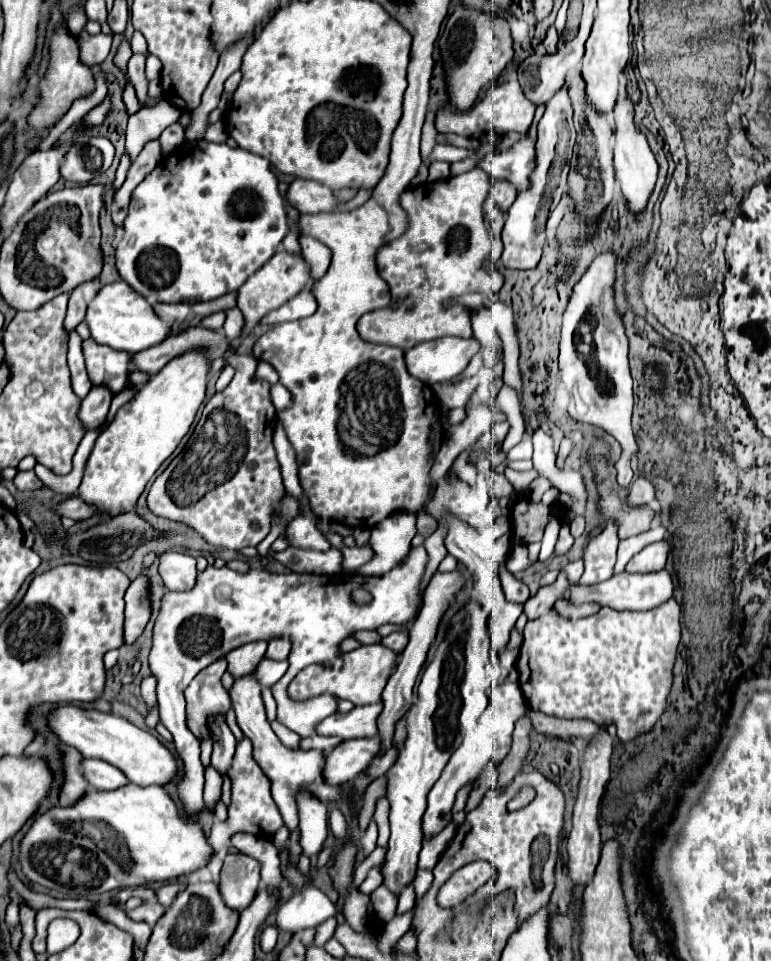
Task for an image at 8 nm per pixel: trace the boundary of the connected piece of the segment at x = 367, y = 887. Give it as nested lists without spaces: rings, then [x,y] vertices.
[[[374,866],[370,872],[368,872],[368,876],[366,876],[366,880],[360,884],[360,892],[364,892],[364,894],[372,894],[378,886],[382,884],[382,874],[380,874],[380,866]]]

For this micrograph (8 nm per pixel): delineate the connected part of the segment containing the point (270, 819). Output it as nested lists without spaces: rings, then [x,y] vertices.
[[[244,738],[236,746],[230,780],[232,780],[232,804],[228,808],[228,822],[212,826],[212,832],[210,832],[210,846],[214,852],[224,850],[226,844],[230,842],[232,834],[236,834],[236,832],[248,832],[254,836],[272,838],[276,834],[276,830],[284,824],[282,816],[278,812],[278,806],[270,794],[270,780],[264,776],[264,772],[258,768],[256,760],[252,758],[252,744],[248,738]]]

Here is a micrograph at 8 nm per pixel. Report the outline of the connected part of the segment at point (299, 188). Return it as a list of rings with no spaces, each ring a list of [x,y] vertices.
[[[292,180],[286,190],[286,202],[300,214],[332,212],[338,206],[334,192],[314,180]]]

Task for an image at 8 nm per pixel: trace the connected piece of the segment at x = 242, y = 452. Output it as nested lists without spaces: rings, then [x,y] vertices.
[[[202,326],[188,328],[182,334],[166,338],[164,342],[160,342],[160,346],[152,346],[148,350],[142,350],[140,354],[134,354],[132,364],[138,370],[156,374],[172,358],[186,354],[190,350],[202,350],[210,360],[224,358],[226,362],[230,362],[230,366],[236,370],[236,374],[234,374],[232,382],[224,388],[224,392],[216,392],[208,400],[208,404],[202,410],[202,418],[196,424],[194,436],[190,436],[184,452],[178,454],[174,458],[174,462],[170,462],[168,468],[154,480],[150,494],[148,494],[148,506],[158,516],[178,520],[178,522],[192,526],[212,546],[222,546],[222,548],[230,548],[230,550],[258,546],[270,532],[272,504],[282,500],[282,496],[286,494],[282,476],[280,476],[280,464],[276,460],[276,452],[272,446],[272,434],[274,434],[274,426],[276,426],[276,408],[272,406],[270,396],[268,396],[270,382],[254,378],[256,366],[258,366],[258,360],[254,356],[236,354],[234,350],[230,350],[230,344],[226,342],[226,336],[222,332],[214,332],[214,330],[208,330]]]

